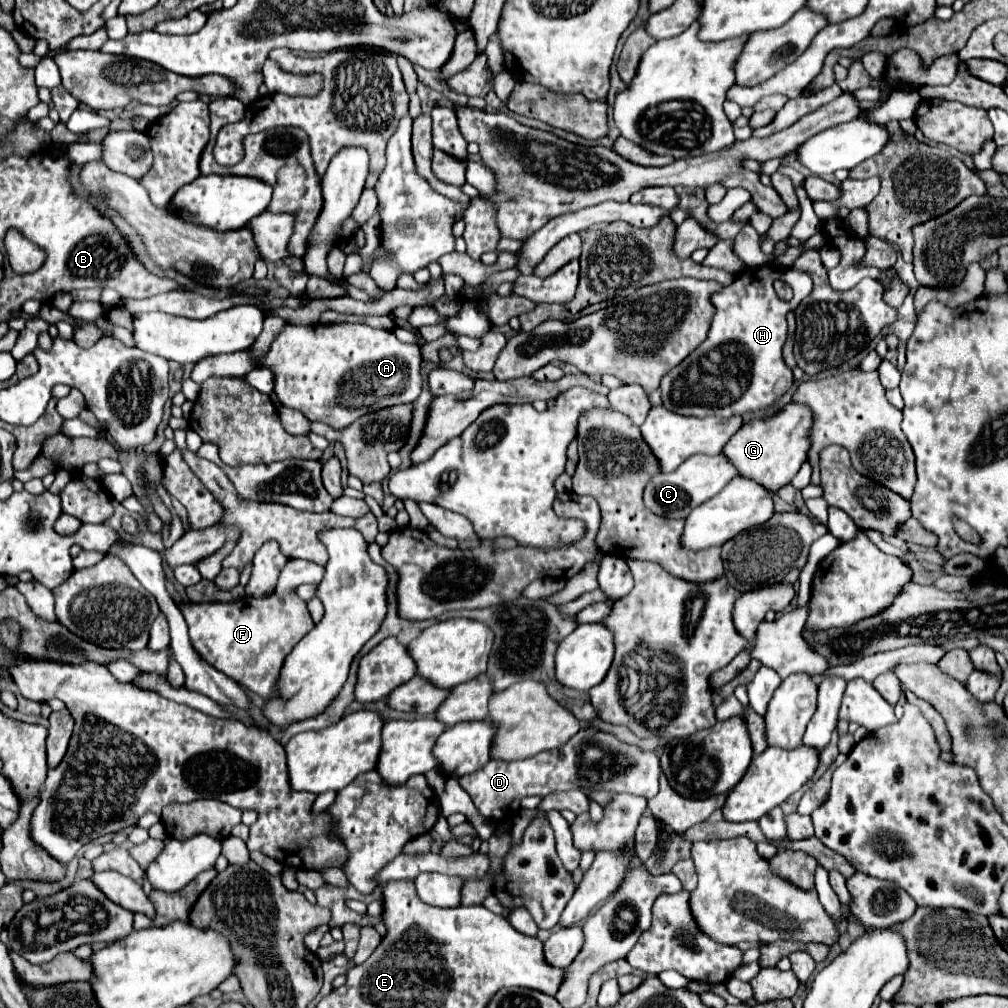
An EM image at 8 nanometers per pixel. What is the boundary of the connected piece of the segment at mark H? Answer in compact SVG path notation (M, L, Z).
M770 264L758 266L758 268L746 268L736 280L722 288L718 294L712 296L712 302L716 306L716 316L712 320L712 328L708 332L708 338L676 368L672 368L660 382L662 390L662 402L668 410L682 414L682 416L742 416L748 412L764 410L772 404L776 404L792 386L792 370L782 360L782 346L786 342L788 334L787 314L798 306L802 298L806 298L812 290L812 280L806 272L794 272L790 270L786 274L786 282L794 290L794 298L790 302L780 302L776 296L772 282L776 276L784 276L786 270L774 268Z

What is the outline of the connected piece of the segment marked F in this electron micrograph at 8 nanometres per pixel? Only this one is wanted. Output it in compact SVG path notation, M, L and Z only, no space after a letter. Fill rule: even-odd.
M294 558L284 566L274 594L264 598L242 598L236 602L184 604L170 580L166 582L166 588L184 614L192 646L198 650L198 654L232 680L244 684L258 696L268 698L274 692L274 684L284 658L314 626L310 612L306 610L306 602L296 598L294 588L305 583L320 584L324 572L325 567L316 562Z

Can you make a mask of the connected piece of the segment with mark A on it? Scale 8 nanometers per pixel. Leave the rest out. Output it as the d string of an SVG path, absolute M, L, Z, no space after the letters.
M286 324L280 336L272 342L272 348L264 358L252 362L246 350L204 358L194 366L190 378L202 384L210 376L246 376L256 366L268 366L276 372L274 392L282 404L286 404L288 408L300 410L308 420L318 420L334 430L344 430L364 414L370 414L388 406L396 406L396 404L412 404L422 390L420 362L422 362L420 348L416 344L400 342L388 330L376 330L364 324L338 324L338 326Z

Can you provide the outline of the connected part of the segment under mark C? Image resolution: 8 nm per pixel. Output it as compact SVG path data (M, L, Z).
M694 454L686 462L682 462L674 472L656 474L644 488L644 506L662 518L686 518L690 510L716 496L732 478L736 476L736 468L728 462L726 456L704 456Z

